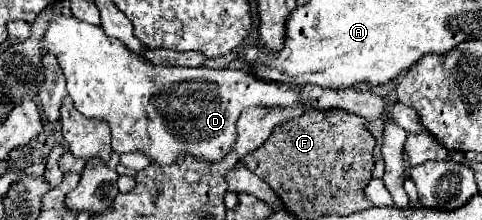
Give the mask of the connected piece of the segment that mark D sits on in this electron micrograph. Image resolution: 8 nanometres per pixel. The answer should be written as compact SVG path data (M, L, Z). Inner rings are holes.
M76 17L52 19L42 41L44 53L58 57L66 77L68 95L74 107L88 119L102 119L112 129L114 153L142 153L152 163L166 167L184 155L216 163L224 159L238 137L236 119L240 111L256 105L292 105L298 103L298 89L292 85L276 85L254 77L242 69L208 69L208 67L160 67L144 59L144 53L132 55L120 39L108 37L102 27L88 25Z

